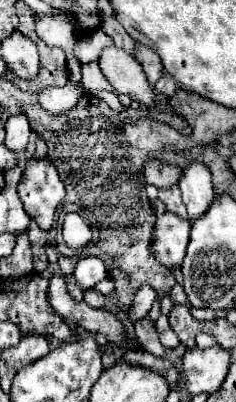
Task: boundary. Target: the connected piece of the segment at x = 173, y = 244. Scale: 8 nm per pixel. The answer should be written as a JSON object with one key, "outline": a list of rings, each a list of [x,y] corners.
{"outline":[[[163,212],[157,216],[153,228],[153,246],[157,260],[163,266],[181,266],[189,242],[189,228],[191,222],[173,212]]]}

